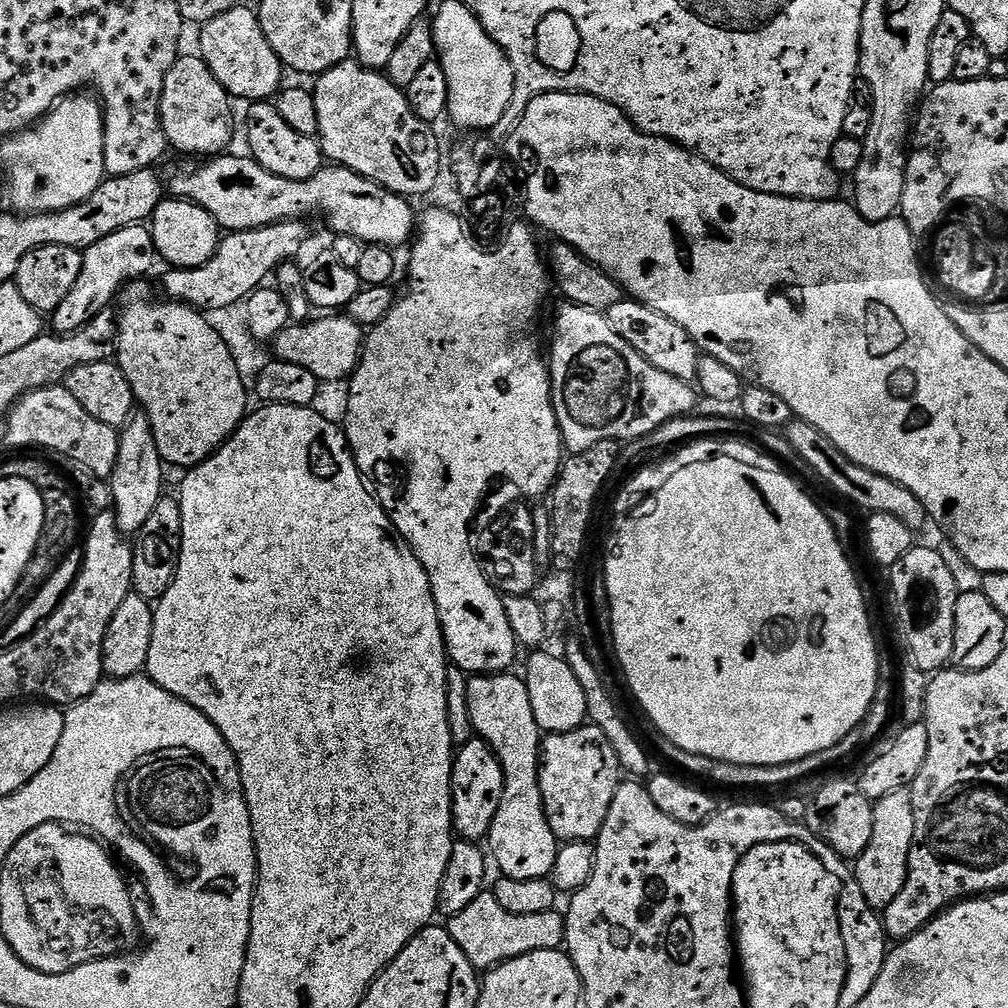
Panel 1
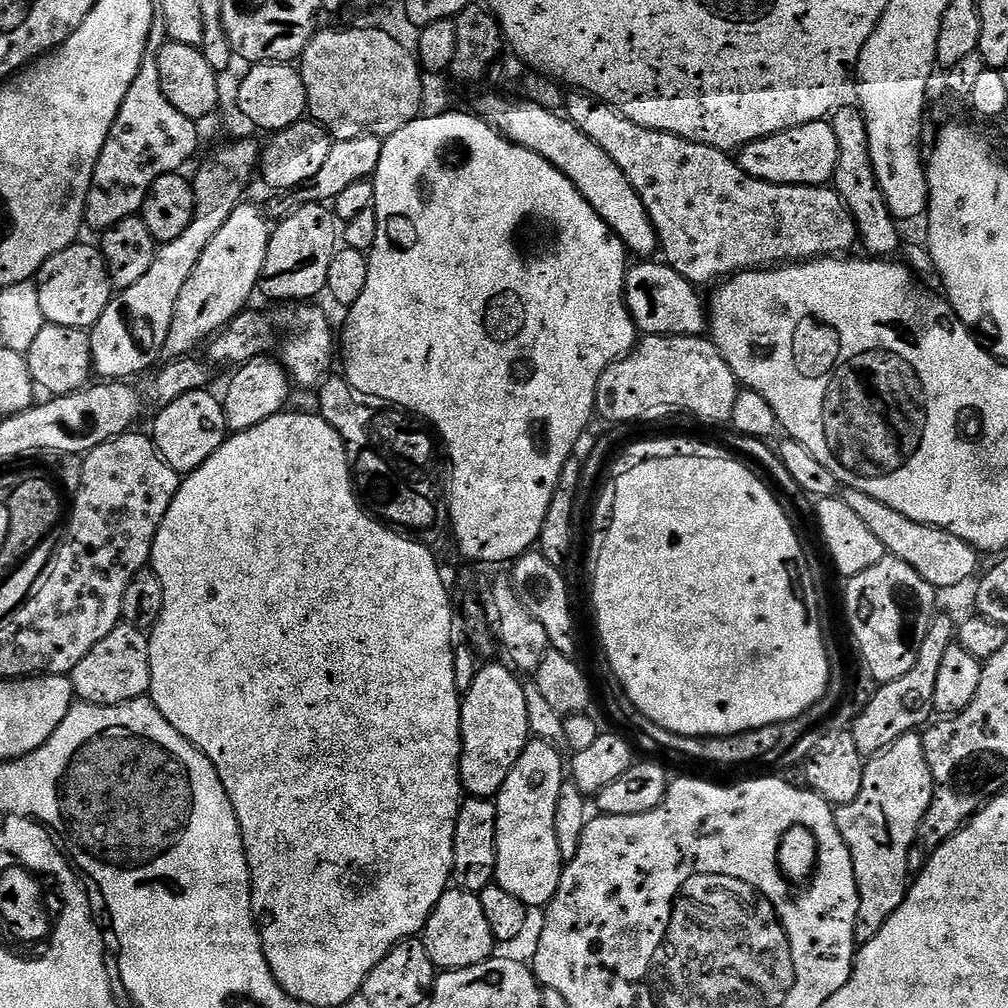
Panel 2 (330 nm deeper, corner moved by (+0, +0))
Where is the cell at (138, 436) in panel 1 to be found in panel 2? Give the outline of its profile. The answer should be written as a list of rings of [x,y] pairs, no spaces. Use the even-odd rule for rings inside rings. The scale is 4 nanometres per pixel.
[[[241,202],[230,214],[230,219],[214,234],[210,246],[202,250],[198,266],[190,274],[182,294],[174,306],[174,322],[170,322],[170,334],[166,338],[164,356],[168,360],[179,360],[195,353],[196,347],[221,332],[232,319],[249,307],[248,299],[257,295],[262,262],[266,262],[270,223],[256,204]]]

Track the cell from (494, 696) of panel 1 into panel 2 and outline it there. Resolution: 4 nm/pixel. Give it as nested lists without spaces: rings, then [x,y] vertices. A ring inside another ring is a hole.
[[[529,739],[518,762],[514,762],[514,770],[510,770],[510,778],[494,798],[498,814],[494,883],[530,910],[547,909],[566,863],[558,850],[558,834],[554,834],[554,810],[558,810],[558,794],[566,782],[566,760],[560,753],[561,749],[553,744]]]

